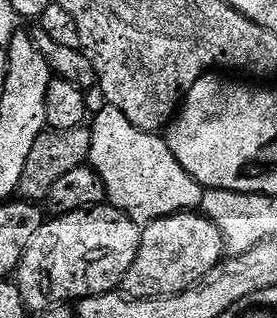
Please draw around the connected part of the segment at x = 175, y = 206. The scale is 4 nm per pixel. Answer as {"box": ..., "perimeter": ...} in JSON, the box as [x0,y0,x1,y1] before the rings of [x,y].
{"box":[88,104,202,226],"perimeter":[[[107,104],[99,110],[94,124],[92,120],[90,129],[92,146],[88,162],[100,174],[111,207],[120,209],[140,226],[172,213],[201,207],[202,186],[180,166],[161,135],[132,126],[118,107]]]}

